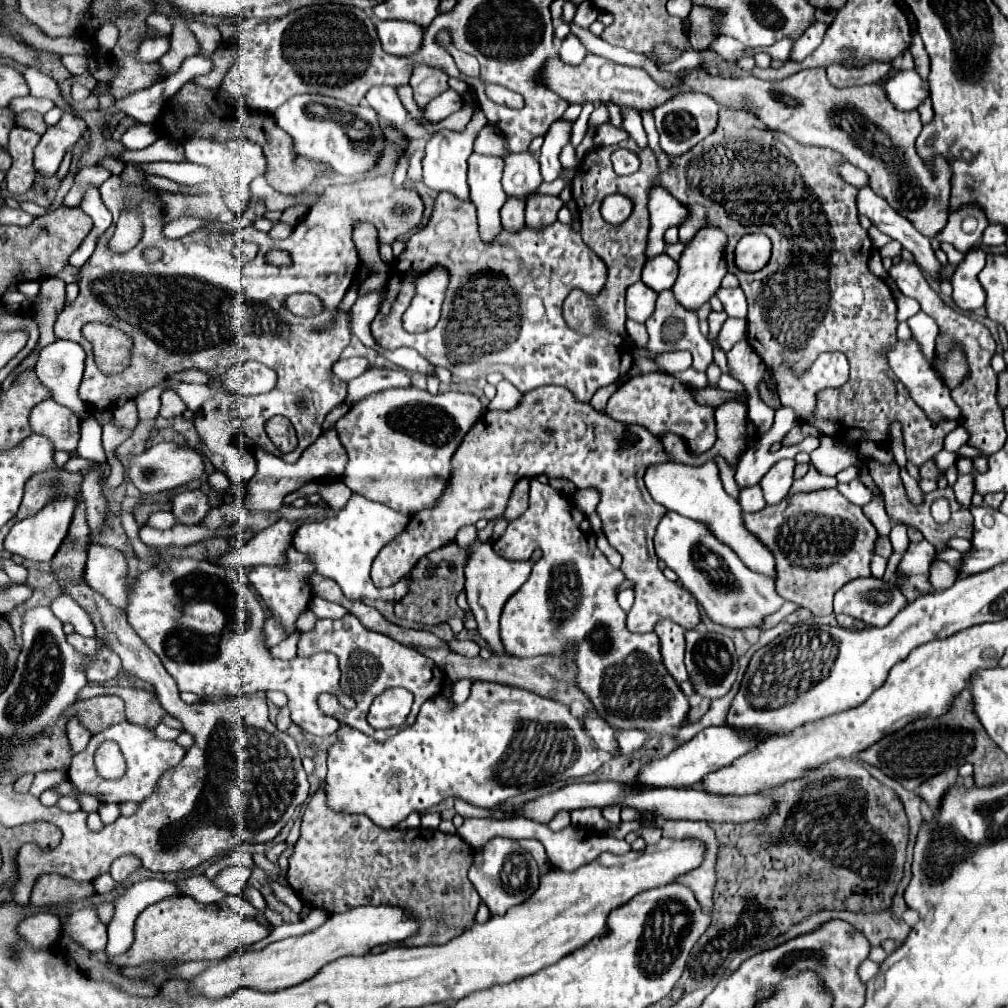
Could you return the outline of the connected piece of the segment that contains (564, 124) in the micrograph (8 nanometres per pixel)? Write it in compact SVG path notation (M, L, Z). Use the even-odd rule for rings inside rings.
M558 119L552 123L550 131L544 135L544 145L540 149L540 155L538 155L538 161L540 161L540 169L542 169L542 177L546 183L554 181L560 171L562 171L562 165L558 161L558 155L562 151L562 147L566 143L570 143L570 137L572 137L572 123L574 121L566 121L566 119Z

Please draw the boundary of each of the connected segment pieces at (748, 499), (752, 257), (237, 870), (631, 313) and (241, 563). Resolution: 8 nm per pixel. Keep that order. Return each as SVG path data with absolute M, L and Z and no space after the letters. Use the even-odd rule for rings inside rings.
M760 485L750 487L750 489L744 489L740 493L740 497L738 497L738 503L740 503L740 507L742 507L744 513L756 513L756 511L760 511L766 505L766 501L762 497Z
M764 233L744 235L736 245L736 263L742 271L760 271L772 253L772 241Z
M226 867L214 877L212 883L218 889L222 889L226 895L240 895L240 891L246 885L248 877L250 877L248 867Z
M642 281L634 283L626 291L626 315L638 323L644 323L654 313L658 293L646 287Z
M286 519L276 521L272 527L256 533L244 547L234 549L216 559L216 565L222 567L246 567L250 563L278 563L278 555L282 555L282 547L290 543L296 529L302 521L290 523Z

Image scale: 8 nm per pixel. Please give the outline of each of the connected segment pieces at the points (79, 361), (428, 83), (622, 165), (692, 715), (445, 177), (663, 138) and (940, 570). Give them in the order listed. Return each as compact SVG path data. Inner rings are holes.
M56 339L38 355L36 373L52 391L52 399L70 407L80 417L86 417L86 405L78 399L78 387L84 373L84 349L66 339Z
M418 67L418 71L414 71L410 79L410 87L413 89L414 99L424 109L426 103L432 101L432 97L448 89L448 75L434 71L432 67Z
M614 151L610 157L618 175L632 175L638 171L638 157L630 151Z
M702 699L702 701L700 701L700 705L696 705L696 707L692 707L692 709L690 709L690 713L686 715L686 723L694 723L694 721L698 721L698 719L708 711L708 707L710 707L710 701Z
M476 115L462 131L448 131L448 129L440 129L436 131L430 141L426 143L426 155L422 159L422 167L424 167L424 183L434 189L434 191L450 191L454 195L458 195L458 199L468 199L468 183L466 183L466 161L472 155L472 147L474 147L474 139L478 135L478 131L486 125L486 117L484 115Z
M678 95L678 99L670 99L670 103L664 103L662 107L656 107L652 111L656 129L660 133L660 147L670 157L680 157L686 151L690 151L696 143L700 143L704 137L712 135L718 125L718 103L712 99L706 99L706 95Z
M935 559L935 565L931 565L929 581L936 590L951 587L956 581L956 570L944 561Z

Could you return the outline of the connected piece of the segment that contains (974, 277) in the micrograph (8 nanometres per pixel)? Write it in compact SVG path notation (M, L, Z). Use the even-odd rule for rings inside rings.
M972 247L966 253L964 261L956 267L954 277L950 279L954 287L952 299L962 311L974 311L978 307L984 307L986 303L986 293L978 283L978 273L982 271L984 263L986 263L986 253Z

